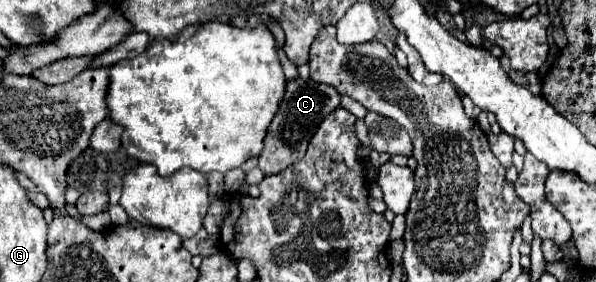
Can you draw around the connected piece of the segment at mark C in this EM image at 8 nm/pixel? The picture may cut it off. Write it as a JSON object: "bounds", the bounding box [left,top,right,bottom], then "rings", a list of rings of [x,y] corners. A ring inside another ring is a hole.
{"bounds":[260,77,340,175],"rings":[[[302,77],[288,79],[284,99],[278,105],[278,111],[264,139],[264,149],[260,155],[260,169],[264,171],[264,175],[274,175],[298,163],[298,159],[302,159],[302,155],[306,153],[308,141],[318,129],[318,123],[322,123],[322,119],[336,107],[340,107],[340,93],[334,87],[316,83],[312,79],[302,79]]]}

